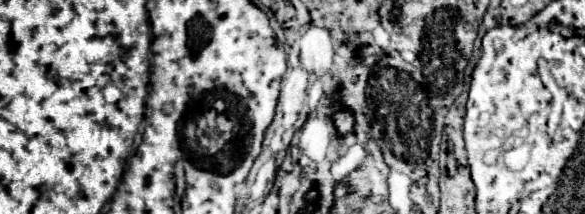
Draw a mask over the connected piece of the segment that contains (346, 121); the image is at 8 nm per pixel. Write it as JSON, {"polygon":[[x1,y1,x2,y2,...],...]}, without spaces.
{"polygon":[[338,111,334,115,334,123,336,123,336,129,338,129,338,135,346,135,352,131,354,127,354,115,350,111]]}

